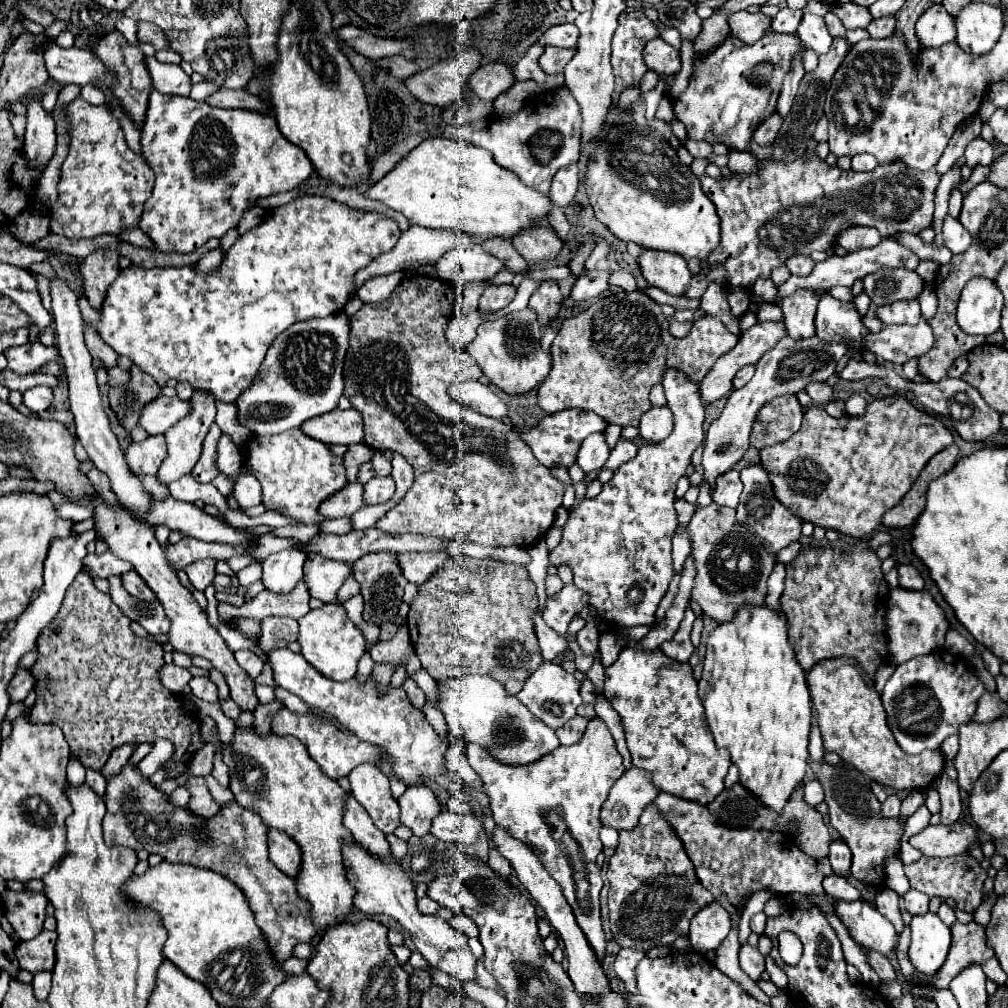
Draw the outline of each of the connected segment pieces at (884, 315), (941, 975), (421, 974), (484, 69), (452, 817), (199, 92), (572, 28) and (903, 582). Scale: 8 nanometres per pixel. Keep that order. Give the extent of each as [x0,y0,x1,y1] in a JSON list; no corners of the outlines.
[[876,299,920,325],[928,923,994,989],[410,969,432,991],[466,63,514,101],[430,811,480,847],[190,81,220,101],[540,23,578,49],[898,565,924,589]]

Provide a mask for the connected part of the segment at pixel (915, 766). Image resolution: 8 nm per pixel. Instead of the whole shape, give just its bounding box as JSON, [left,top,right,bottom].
[806,657,944,789]

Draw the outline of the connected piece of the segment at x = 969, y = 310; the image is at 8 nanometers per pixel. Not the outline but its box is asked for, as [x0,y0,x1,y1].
[956,277,1002,335]

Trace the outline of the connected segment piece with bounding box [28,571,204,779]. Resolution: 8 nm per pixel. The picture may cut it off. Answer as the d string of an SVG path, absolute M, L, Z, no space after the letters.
M80 571L66 591L58 615L46 625L36 639L38 659L30 667L34 677L36 703L28 715L30 723L54 723L64 731L64 737L70 745L70 753L86 767L100 769L100 763L106 763L110 753L116 747L126 743L154 743L156 737L168 739L174 745L174 755L162 765L168 773L168 779L176 779L188 769L188 761L194 753L204 747L200 737L200 719L190 709L184 707L182 697L166 689L160 681L160 669L164 667L164 649L154 637L138 637L130 629L130 619L110 601L108 593L102 593L94 587L92 577L86 571Z

